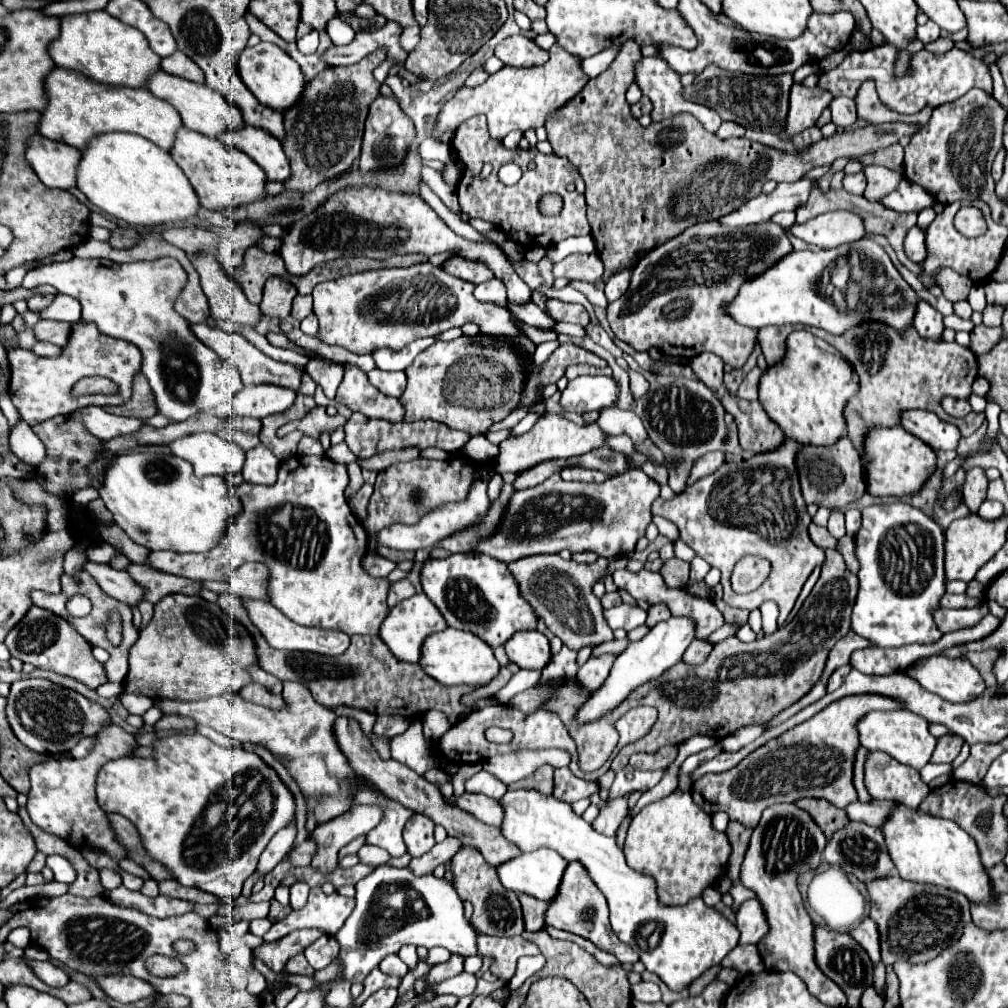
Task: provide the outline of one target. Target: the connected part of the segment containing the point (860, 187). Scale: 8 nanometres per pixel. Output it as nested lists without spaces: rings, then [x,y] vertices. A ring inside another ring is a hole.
[[[863,171],[843,177],[843,189],[849,191],[849,193],[853,193],[853,195],[863,195],[865,187],[867,187],[867,177],[865,177]]]

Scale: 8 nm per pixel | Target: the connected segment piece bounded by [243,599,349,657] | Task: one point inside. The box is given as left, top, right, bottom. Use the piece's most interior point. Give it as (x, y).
(282, 633)

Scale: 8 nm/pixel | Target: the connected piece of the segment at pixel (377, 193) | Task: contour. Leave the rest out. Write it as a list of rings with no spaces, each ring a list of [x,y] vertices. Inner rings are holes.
[[[355,187],[335,193],[329,201],[317,207],[305,219],[293,223],[283,237],[283,251],[279,249],[285,269],[291,275],[309,273],[315,265],[327,263],[339,257],[369,257],[369,259],[387,259],[393,253],[423,253],[433,255],[453,249],[457,255],[467,259],[479,259],[487,263],[495,277],[507,285],[507,295],[513,305],[527,305],[531,301],[531,289],[521,281],[505,253],[491,243],[469,243],[457,237],[445,221],[417,195],[387,193],[377,187]]]

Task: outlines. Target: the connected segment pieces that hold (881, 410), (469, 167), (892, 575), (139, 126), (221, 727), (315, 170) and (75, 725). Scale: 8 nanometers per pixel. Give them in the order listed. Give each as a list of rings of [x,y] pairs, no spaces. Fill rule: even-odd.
[[[863,323],[841,337],[835,337],[815,327],[809,327],[809,331],[831,343],[835,349],[839,349],[839,353],[853,365],[853,369],[859,375],[861,389],[847,403],[845,409],[847,431],[849,431],[847,435],[851,437],[859,453],[863,453],[865,437],[871,429],[899,425],[899,413],[905,413],[909,409],[925,409],[937,413],[943,421],[957,425],[963,437],[975,433],[979,425],[985,421],[985,413],[971,411],[969,415],[955,419],[941,409],[941,397],[945,395],[969,399],[971,385],[978,376],[977,357],[975,353],[971,353],[971,349],[961,347],[957,343],[945,343],[945,341],[935,343],[921,339],[915,327],[907,329],[907,333],[899,337],[891,327],[883,323]]]
[[[475,115],[463,121],[457,127],[451,145],[455,149],[457,161],[465,165],[465,171],[457,185],[457,197],[461,209],[469,217],[493,221],[503,233],[511,235],[523,247],[547,249],[567,237],[583,237],[591,233],[585,217],[585,183],[567,157],[559,157],[555,153],[543,155],[537,149],[505,149],[501,141],[489,139],[487,121],[483,115]],[[505,163],[515,163],[523,169],[523,177],[513,187],[503,185],[497,177],[497,171]],[[567,185],[575,185],[575,191],[567,191]],[[549,191],[559,193],[565,201],[559,217],[543,217],[537,213],[537,199]]]
[[[891,503],[891,505],[873,505],[873,507],[867,507],[863,509],[863,525],[855,537],[855,545],[857,545],[857,559],[861,563],[861,569],[859,569],[859,595],[857,595],[857,601],[853,605],[853,615],[851,615],[851,631],[857,633],[859,637],[867,639],[871,645],[875,647],[901,647],[901,645],[909,645],[909,643],[923,643],[923,645],[931,645],[935,641],[939,641],[943,637],[943,633],[939,631],[939,627],[935,625],[935,619],[933,619],[933,613],[939,609],[939,601],[941,597],[945,595],[945,565],[943,565],[943,531],[941,527],[931,519],[927,517],[921,509],[915,509],[907,503]]]
[[[59,67],[49,73],[45,89],[49,103],[43,111],[45,115],[41,117],[39,133],[51,141],[61,141],[77,149],[85,149],[97,135],[123,131],[137,133],[153,141],[163,151],[169,151],[175,143],[175,131],[183,127],[177,109],[151,95],[147,89],[111,89],[105,85],[95,85],[95,81],[87,81],[87,77]]]
[[[293,681],[283,683],[283,697],[287,701],[287,707],[281,711],[271,711],[261,705],[249,703],[241,695],[221,695],[221,697],[189,701],[189,703],[187,701],[155,701],[155,705],[159,705],[163,713],[169,713],[169,715],[177,713],[183,717],[191,717],[197,725],[213,727],[215,731],[229,735],[235,741],[251,741],[257,745],[265,745],[273,755],[277,755],[291,769],[291,775],[297,779],[301,791],[309,795],[307,831],[313,831],[317,825],[331,821],[349,809],[351,787],[345,779],[355,777],[355,773],[333,739],[335,713],[325,705],[319,705],[311,697],[311,693],[305,689],[305,685],[299,685]]]
[[[375,51],[355,65],[321,71],[307,83],[299,103],[285,111],[287,137],[283,149],[293,169],[291,179],[285,181],[285,189],[309,193],[317,183],[335,177],[339,171],[347,171],[359,157],[367,109],[371,101],[379,97],[381,87],[381,83],[373,79],[373,69],[383,61],[385,51]]]
[[[21,679],[11,685],[7,697],[7,719],[17,739],[37,753],[59,755],[73,749],[83,737],[97,735],[111,723],[109,713],[95,701],[59,687],[47,679]]]

